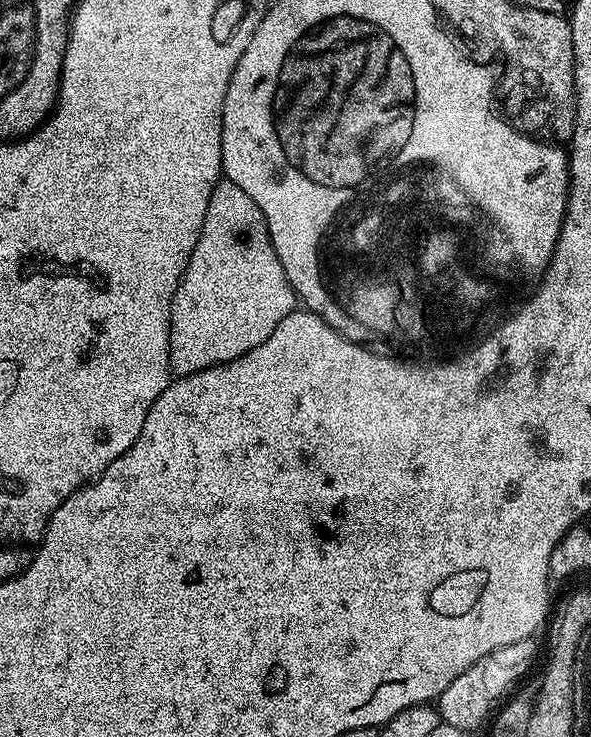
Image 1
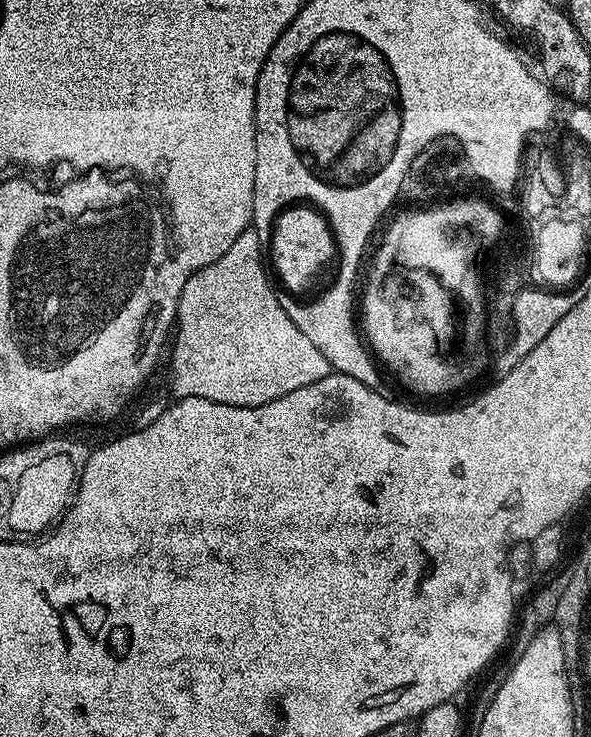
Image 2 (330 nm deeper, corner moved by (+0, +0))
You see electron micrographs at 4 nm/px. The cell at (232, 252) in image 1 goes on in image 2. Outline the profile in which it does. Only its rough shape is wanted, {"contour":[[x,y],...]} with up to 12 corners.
{"contour":[[251,226],[182,286],[173,397],[253,408],[333,371]]}

